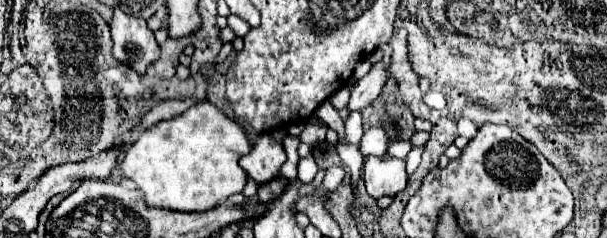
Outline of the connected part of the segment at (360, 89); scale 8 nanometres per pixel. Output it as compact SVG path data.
M379 62L369 70L367 76L363 76L361 80L355 82L347 110L355 112L355 110L363 110L365 106L369 106L379 96L385 82L387 82L387 70L385 70L383 62Z

